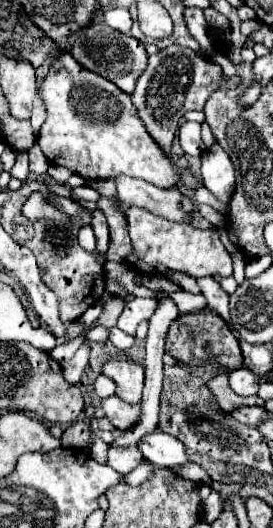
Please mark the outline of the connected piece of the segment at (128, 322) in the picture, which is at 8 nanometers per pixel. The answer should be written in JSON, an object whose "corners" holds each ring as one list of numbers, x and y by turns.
{"corners":[[134,299,134,301,126,303,126,307,118,319,118,327,122,331,126,331,128,335,134,335,138,323,150,319,156,305,158,305,158,299]]}

